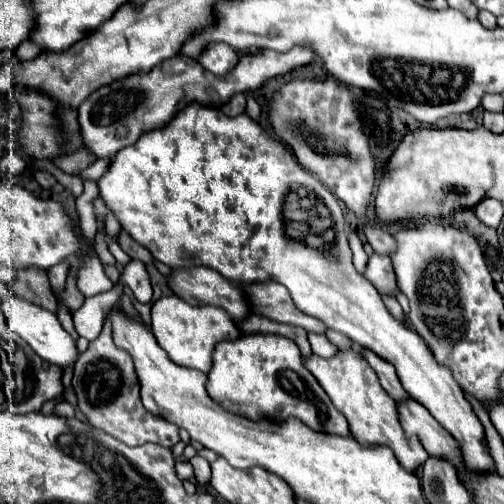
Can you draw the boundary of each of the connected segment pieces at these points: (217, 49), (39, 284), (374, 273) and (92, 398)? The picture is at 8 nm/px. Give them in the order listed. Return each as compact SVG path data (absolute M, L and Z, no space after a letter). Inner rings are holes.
M211 44L201 56L199 62L205 70L217 74L217 76L227 76L239 62L239 56L229 44Z
M27 268L25 272L17 272L17 278L11 284L11 290L19 298L23 298L31 304L37 304L49 312L57 312L57 308L59 308L57 298L51 292L47 272L41 268Z
M373 254L365 268L365 278L375 284L375 288L385 296L395 296L397 292L397 276L389 256Z
M105 320L101 334L89 342L89 348L79 356L73 372L73 390L77 394L77 408L85 414L87 422L95 428L109 432L113 438L125 442L127 446L141 446L145 442L161 444L173 448L179 442L179 428L145 412L139 396L139 382L135 376L135 366L123 348L113 344L111 322Z

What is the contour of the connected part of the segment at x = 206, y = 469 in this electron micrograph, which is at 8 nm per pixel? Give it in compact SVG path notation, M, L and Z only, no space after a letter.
M193 456L191 464L195 468L195 478L199 484L207 484L211 478L211 464L203 456Z

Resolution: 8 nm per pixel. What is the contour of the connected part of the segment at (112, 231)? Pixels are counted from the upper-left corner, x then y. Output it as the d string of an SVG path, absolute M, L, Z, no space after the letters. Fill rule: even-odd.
M108 213L106 218L105 218L105 230L110 237L110 239L117 239L118 234L121 230L121 225L117 223L118 220L113 216L113 214Z

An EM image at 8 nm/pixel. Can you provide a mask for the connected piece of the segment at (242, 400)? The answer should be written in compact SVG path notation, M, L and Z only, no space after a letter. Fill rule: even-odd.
M243 334L239 340L217 344L213 368L207 376L209 396L213 396L213 400L231 412L247 416L249 420L281 422L295 416L317 432L349 436L349 424L345 416L335 410L317 378L305 368L297 344L285 336Z

